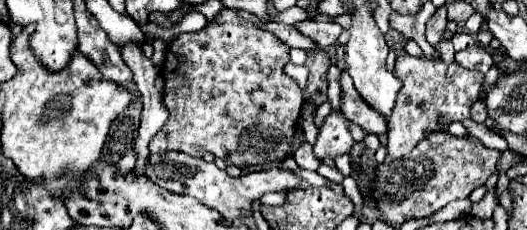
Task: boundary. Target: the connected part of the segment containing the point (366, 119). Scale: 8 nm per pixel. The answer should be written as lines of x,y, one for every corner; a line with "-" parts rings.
347,73
341,75
341,89
343,89
343,113
349,121
357,123
359,127
363,127
367,133
375,133
375,135
387,135
387,119
379,117
379,113
375,113
375,109
371,109
371,105
367,105
359,93
355,93
353,81

